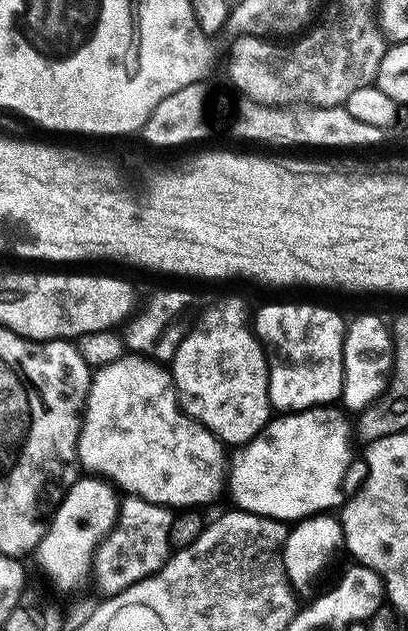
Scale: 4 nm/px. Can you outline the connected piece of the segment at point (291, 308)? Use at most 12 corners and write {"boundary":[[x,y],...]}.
{"boundary":[[268,303],[254,330],[280,413],[332,405],[346,319]]}

